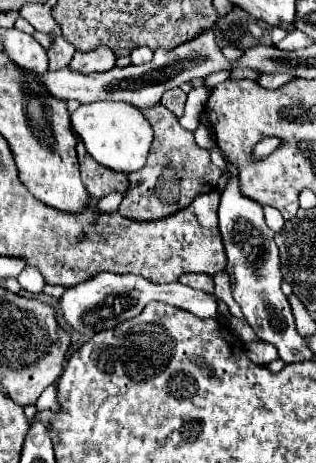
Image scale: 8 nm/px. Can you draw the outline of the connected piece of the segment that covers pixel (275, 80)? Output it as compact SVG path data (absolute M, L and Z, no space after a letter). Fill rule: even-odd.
M261 75L259 79L257 79L257 83L261 85L261 87L265 87L265 89L277 89L277 87L281 87L281 85L285 85L287 81L291 81L293 77L287 77L287 75Z

